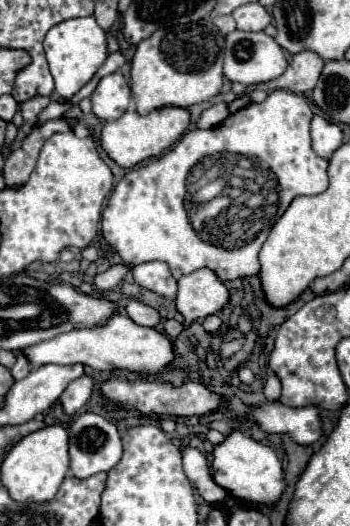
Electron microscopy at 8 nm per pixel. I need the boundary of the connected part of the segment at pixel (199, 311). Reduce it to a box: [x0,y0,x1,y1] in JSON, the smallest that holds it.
[176,268,228,322]

